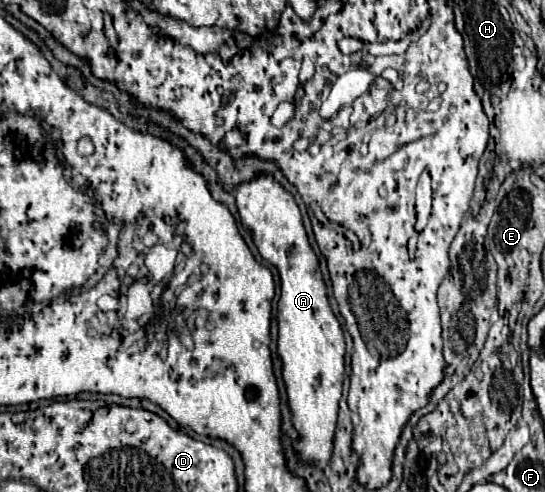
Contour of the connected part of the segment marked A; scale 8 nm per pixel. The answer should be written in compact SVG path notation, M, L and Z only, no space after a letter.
M264 173L256 181L238 187L236 205L242 225L252 231L258 253L278 267L282 281L278 303L278 355L282 359L282 377L288 391L292 421L300 433L300 441L294 443L294 449L302 459L310 459L310 463L324 469L332 455L338 401L343 390L342 327L330 309L318 257L308 243L294 197L284 191L272 175Z

